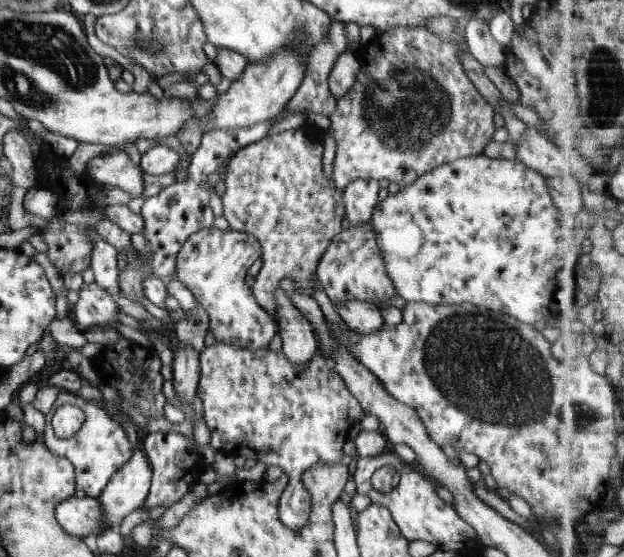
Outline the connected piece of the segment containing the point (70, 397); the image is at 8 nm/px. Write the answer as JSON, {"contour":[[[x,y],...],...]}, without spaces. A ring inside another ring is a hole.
{"contour":[[[74,392],[58,395],[58,399],[52,405],[52,409],[45,413],[45,428],[41,440],[51,452],[62,457],[64,463],[75,468],[77,487],[85,491],[86,496],[93,498],[98,497],[104,491],[104,487],[106,487],[112,475],[120,470],[122,464],[130,460],[134,449],[128,437],[126,437],[124,428],[110,417],[109,412],[100,402],[96,403],[83,399],[78,393]],[[65,404],[80,407],[85,415],[84,423],[78,429],[78,433],[66,439],[56,437],[50,423],[54,412]]]}

